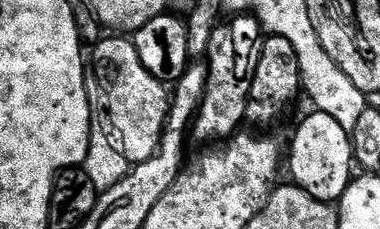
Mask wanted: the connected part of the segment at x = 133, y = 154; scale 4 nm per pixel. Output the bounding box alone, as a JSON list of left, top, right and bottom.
[91,36,171,166]

